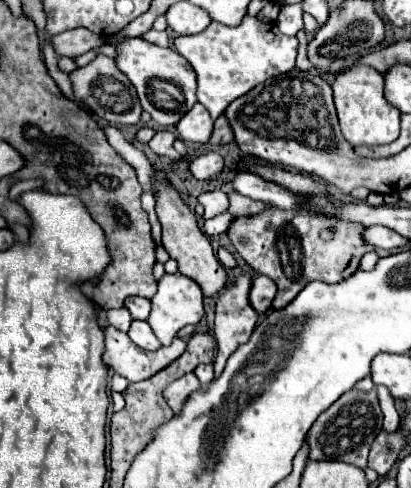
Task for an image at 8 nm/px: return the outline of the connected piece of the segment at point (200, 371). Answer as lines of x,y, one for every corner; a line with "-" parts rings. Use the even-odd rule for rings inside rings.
200,364
200,366
194,370
194,374
196,374
196,376
198,376
198,380
202,382
202,386
210,384
210,382
212,382
212,376
214,376
212,364

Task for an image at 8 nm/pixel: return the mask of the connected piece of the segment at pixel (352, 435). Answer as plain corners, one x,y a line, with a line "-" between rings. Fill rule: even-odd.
372,388
370,392
350,390
342,394
326,412
322,412
310,428
310,460
340,460
358,468
366,468
370,446
380,430
382,412
378,406
376,388

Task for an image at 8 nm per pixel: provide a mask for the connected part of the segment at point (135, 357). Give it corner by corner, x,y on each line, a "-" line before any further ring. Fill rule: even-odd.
106,326
104,336
106,350
102,360
106,368
130,382
140,382
154,376
158,370
174,362
186,348
186,340
174,338
170,346
162,346
156,352
146,352
138,348
126,332
118,332
114,326

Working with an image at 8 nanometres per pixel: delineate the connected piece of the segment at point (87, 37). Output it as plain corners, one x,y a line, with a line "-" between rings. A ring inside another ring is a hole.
74,28
74,30
66,30
62,34
56,34
50,38
54,50
58,56
70,56
76,58
88,50
94,50
98,46
104,44
104,38
86,30
86,28

